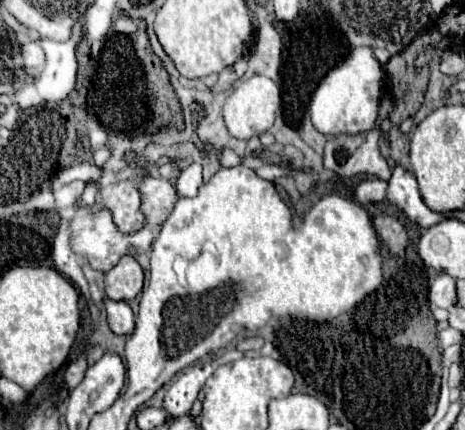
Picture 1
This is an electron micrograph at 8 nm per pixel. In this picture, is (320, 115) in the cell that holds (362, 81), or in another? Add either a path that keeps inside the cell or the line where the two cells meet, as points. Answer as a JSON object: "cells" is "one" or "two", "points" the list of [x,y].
{"cells":"one","points":[[344,87]]}

